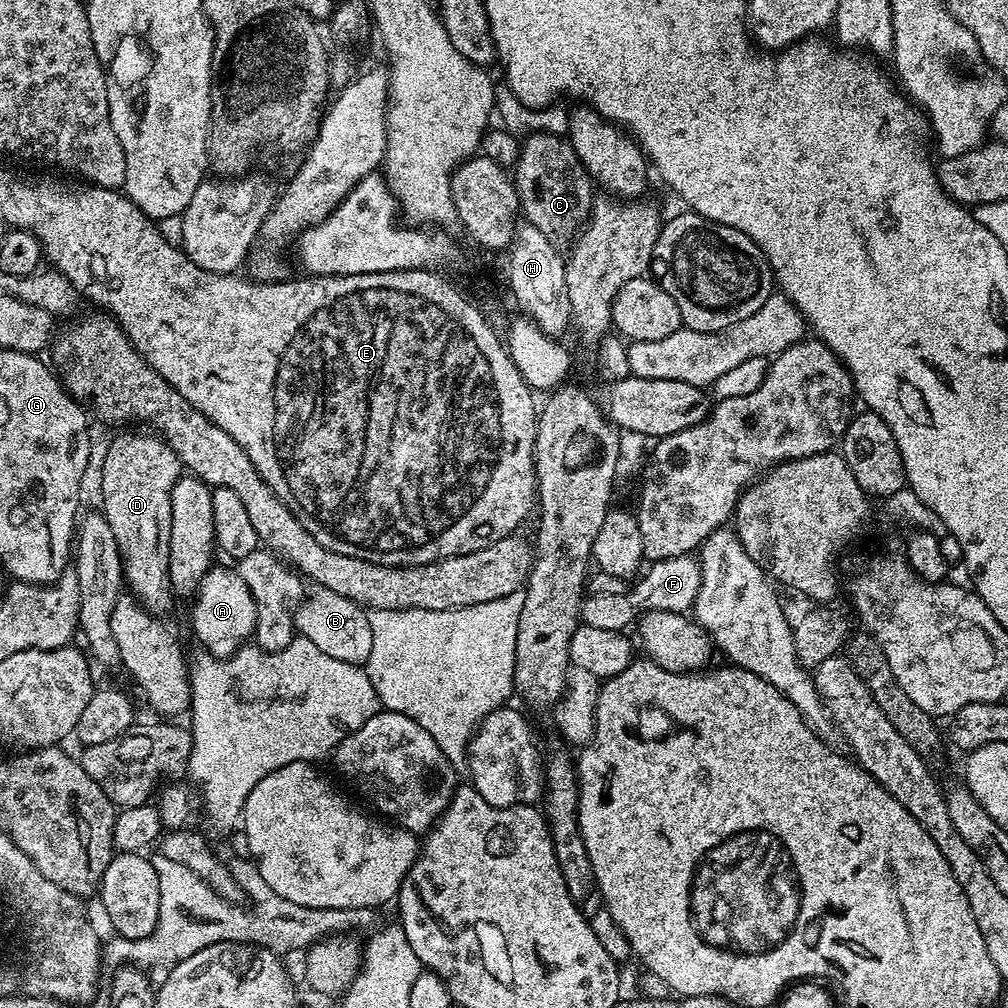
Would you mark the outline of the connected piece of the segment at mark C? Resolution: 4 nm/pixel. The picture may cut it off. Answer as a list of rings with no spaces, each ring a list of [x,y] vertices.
[[[536,132],[533,136],[523,137],[520,157],[514,167],[514,183],[524,194],[536,188],[532,192],[532,201],[526,204],[526,220],[538,226],[538,230],[542,230],[542,234],[553,242],[571,241],[592,210],[593,178],[563,135],[550,136],[546,132]]]

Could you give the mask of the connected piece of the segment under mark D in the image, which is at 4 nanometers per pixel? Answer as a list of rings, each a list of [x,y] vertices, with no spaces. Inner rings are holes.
[[[124,430],[108,444],[104,461],[100,464],[100,500],[106,522],[114,533],[114,542],[120,551],[120,561],[124,563],[124,583],[127,591],[153,616],[163,617],[172,608],[174,593],[168,577],[170,566],[170,526],[172,511],[170,498],[172,487],[182,475],[182,465],[174,450],[159,435],[148,430]]]

